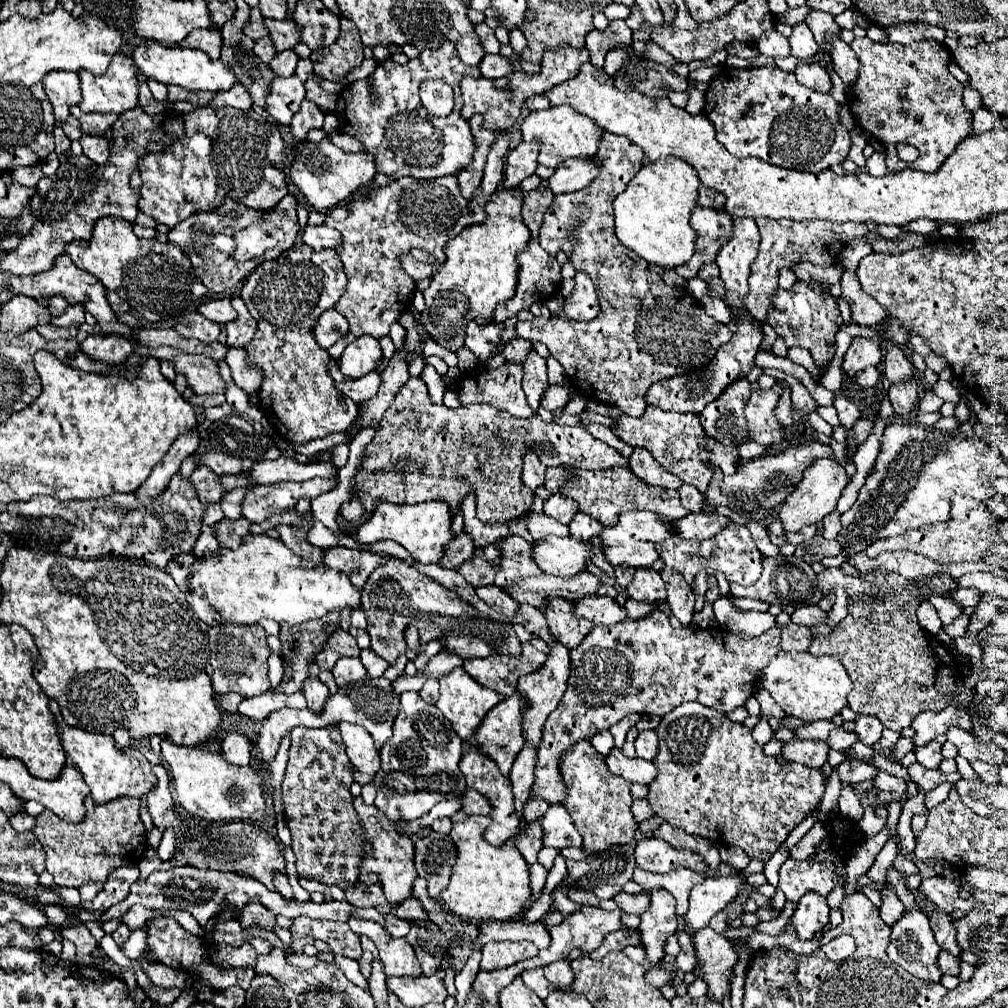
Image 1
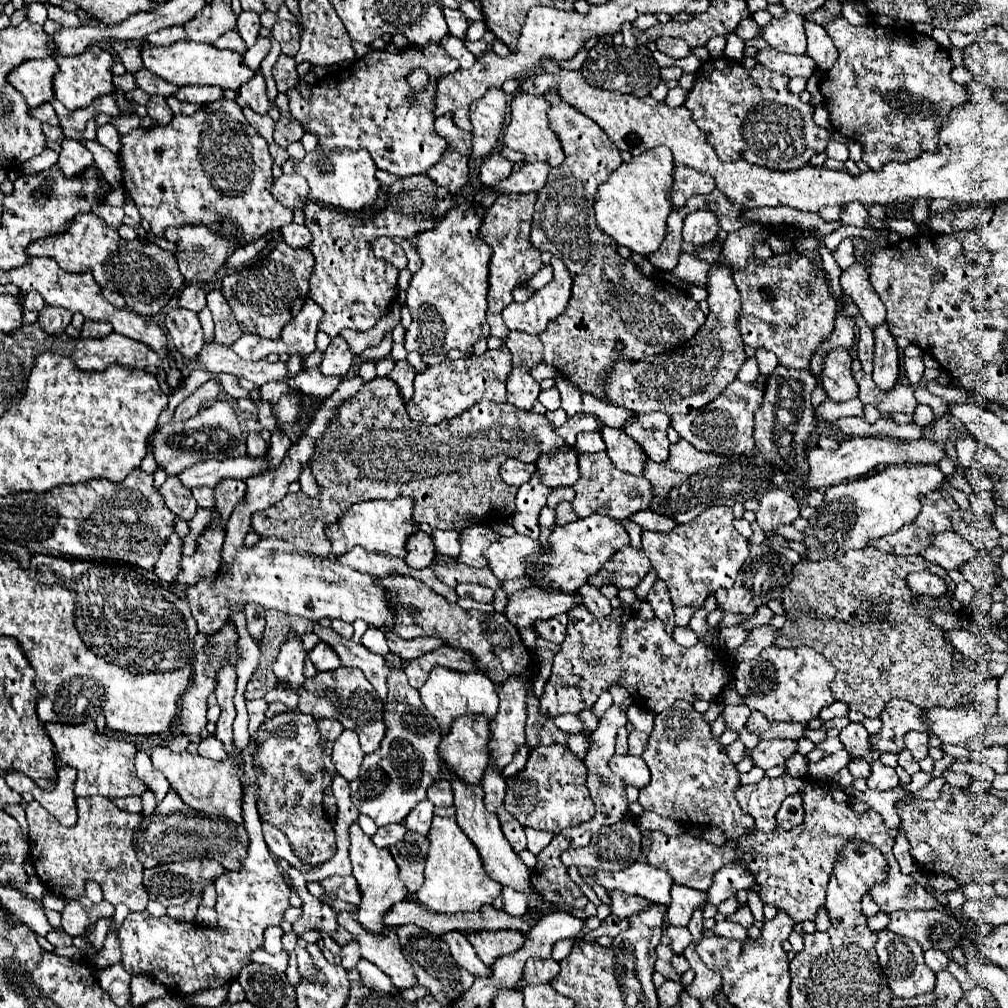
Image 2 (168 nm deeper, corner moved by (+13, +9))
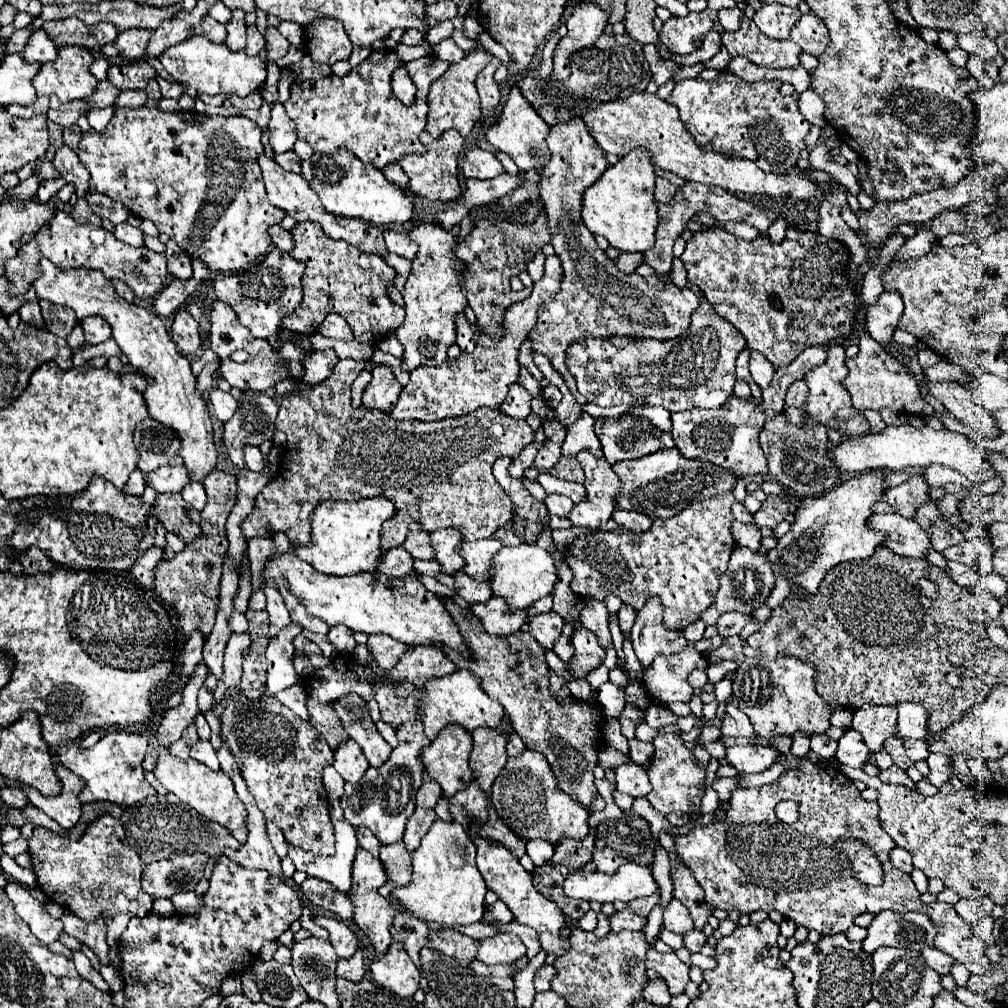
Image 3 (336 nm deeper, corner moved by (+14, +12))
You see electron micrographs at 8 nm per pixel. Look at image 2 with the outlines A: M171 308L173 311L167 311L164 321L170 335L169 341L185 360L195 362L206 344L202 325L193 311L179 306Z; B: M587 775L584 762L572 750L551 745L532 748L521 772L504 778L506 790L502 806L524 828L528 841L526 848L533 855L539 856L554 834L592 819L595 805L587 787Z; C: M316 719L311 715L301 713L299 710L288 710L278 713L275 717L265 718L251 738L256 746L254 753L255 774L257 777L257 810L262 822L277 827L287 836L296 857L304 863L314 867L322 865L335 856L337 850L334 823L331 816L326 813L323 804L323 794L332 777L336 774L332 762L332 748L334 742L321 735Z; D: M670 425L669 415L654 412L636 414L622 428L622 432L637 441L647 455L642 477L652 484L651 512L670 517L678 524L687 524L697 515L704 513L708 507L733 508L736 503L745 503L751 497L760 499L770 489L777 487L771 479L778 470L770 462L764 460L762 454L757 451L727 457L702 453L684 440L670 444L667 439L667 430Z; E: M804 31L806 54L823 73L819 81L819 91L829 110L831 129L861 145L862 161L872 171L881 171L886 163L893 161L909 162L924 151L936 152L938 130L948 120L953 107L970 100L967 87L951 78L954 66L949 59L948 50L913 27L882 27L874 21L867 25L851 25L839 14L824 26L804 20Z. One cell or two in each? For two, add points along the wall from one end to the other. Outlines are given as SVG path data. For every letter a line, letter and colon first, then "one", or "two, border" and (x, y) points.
A: one
B: two, border (524, 828), (528, 826), (536, 830), (554, 833)
C: one
D: two, border (670, 444), (668, 456), (664, 460), (655, 461), (647, 458)
E: two, border (824, 26), (826, 33), (836, 48), (837, 55), (832, 65), (823, 73)

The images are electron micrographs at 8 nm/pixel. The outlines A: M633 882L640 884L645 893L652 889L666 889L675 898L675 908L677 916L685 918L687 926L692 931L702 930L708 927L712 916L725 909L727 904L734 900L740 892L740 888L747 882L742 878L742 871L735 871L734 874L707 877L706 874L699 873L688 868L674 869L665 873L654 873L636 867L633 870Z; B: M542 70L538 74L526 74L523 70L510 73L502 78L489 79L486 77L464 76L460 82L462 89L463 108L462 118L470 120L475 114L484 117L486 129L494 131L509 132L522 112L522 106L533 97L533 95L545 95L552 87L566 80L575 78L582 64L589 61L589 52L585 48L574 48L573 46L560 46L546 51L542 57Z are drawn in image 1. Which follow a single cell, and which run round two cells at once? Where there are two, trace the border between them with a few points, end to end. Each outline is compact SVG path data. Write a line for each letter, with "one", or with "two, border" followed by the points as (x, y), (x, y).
A: two, border (706, 876), (702, 883), (698, 883), (689, 892), (688, 907), (683, 917)
B: one

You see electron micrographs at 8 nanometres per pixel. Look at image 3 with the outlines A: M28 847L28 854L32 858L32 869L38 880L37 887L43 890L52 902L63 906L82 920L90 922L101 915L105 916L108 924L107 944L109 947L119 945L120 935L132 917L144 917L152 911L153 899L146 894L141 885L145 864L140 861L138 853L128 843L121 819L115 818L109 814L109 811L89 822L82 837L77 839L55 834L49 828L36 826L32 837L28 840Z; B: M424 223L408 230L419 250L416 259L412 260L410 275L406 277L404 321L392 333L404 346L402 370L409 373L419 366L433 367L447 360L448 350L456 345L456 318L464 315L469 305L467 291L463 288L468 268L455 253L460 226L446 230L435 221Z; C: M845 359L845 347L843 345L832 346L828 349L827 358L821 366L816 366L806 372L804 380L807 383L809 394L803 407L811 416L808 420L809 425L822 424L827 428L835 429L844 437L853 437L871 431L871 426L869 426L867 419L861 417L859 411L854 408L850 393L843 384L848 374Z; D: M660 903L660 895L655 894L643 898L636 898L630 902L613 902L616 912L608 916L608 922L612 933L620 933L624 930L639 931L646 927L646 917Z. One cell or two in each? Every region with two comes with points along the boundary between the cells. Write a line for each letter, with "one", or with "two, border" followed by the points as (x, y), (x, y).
A: one
B: one
C: one
D: two, border (616, 911), (625, 908), (631, 909), (638, 915), (645, 917)

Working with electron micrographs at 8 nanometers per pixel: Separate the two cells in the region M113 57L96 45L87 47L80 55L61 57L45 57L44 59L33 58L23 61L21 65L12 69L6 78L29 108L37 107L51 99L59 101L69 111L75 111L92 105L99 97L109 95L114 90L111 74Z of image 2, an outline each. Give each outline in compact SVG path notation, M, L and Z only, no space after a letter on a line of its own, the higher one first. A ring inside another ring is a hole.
M96 45L87 47L80 55L61 57L54 56L59 67L53 77L54 99L59 101L69 111L75 111L92 105L99 97L109 95L114 90L111 74L111 65L114 63L113 57L102 48Z
M54 55L44 59L33 58L12 69L6 80L21 93L27 106L34 108L54 99L52 81L57 70L59 67Z

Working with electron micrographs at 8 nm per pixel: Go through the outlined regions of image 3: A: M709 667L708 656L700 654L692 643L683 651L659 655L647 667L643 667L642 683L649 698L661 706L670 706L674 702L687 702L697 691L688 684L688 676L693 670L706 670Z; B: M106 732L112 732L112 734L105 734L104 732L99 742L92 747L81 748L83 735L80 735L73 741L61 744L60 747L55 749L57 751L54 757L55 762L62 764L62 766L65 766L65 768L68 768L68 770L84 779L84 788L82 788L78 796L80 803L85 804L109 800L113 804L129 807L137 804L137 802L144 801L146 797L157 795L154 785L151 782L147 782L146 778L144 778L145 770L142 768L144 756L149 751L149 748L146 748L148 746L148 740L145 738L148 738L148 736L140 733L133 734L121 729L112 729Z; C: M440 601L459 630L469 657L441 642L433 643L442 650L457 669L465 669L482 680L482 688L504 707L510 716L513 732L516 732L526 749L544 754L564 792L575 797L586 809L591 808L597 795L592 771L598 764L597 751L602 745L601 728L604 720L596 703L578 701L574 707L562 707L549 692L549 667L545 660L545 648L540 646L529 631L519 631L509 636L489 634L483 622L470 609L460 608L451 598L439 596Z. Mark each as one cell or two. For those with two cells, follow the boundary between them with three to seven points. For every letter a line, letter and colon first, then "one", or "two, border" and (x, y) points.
A: one
B: one
C: one

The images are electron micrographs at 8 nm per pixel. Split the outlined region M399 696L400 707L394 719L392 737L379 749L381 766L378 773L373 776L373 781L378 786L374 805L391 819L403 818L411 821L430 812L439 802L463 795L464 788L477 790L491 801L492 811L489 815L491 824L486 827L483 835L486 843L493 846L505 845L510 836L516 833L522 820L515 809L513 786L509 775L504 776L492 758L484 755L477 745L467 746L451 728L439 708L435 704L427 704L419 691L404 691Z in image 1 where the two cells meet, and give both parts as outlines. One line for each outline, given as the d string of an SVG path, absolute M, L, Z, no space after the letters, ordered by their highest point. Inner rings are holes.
M404 691L399 696L400 707L394 719L392 737L379 749L381 766L373 776L378 786L374 805L391 819L411 821L430 812L439 802L463 795L465 779L459 763L467 744L454 732L439 708L435 704L427 704L419 691Z
M477 745L466 746L464 755L460 759L459 768L465 779L465 788L477 790L477 792L484 794L491 801L492 811L489 815L491 816L491 824L486 827L486 832L483 835L486 843L493 846L505 845L510 836L516 833L522 820L521 815L518 815L515 809L513 786L509 775L504 776L500 772L498 765L495 765L492 761L492 758L484 755Z

